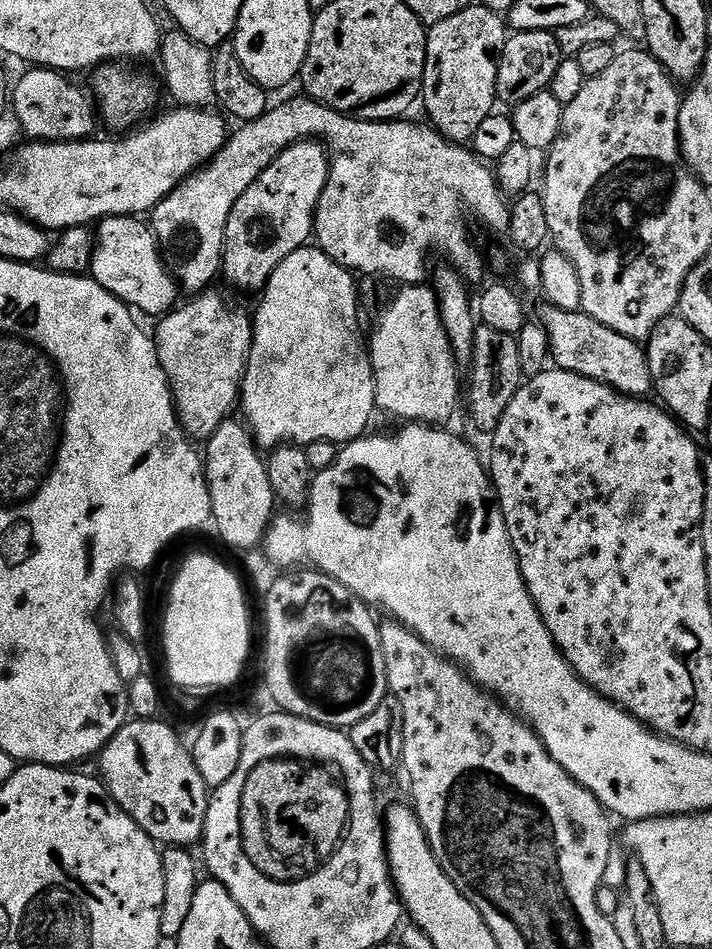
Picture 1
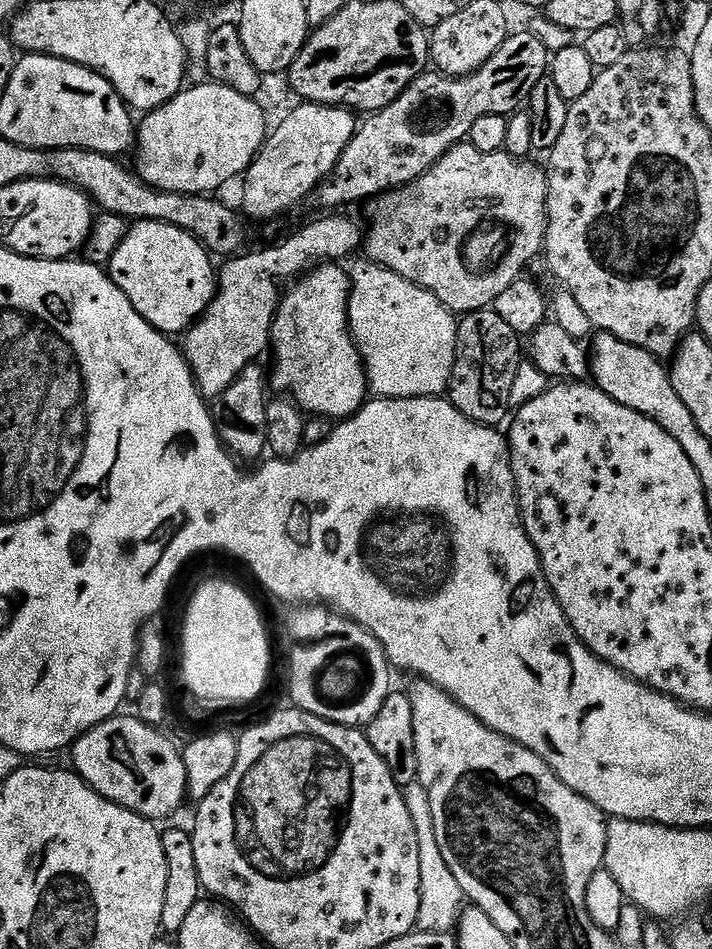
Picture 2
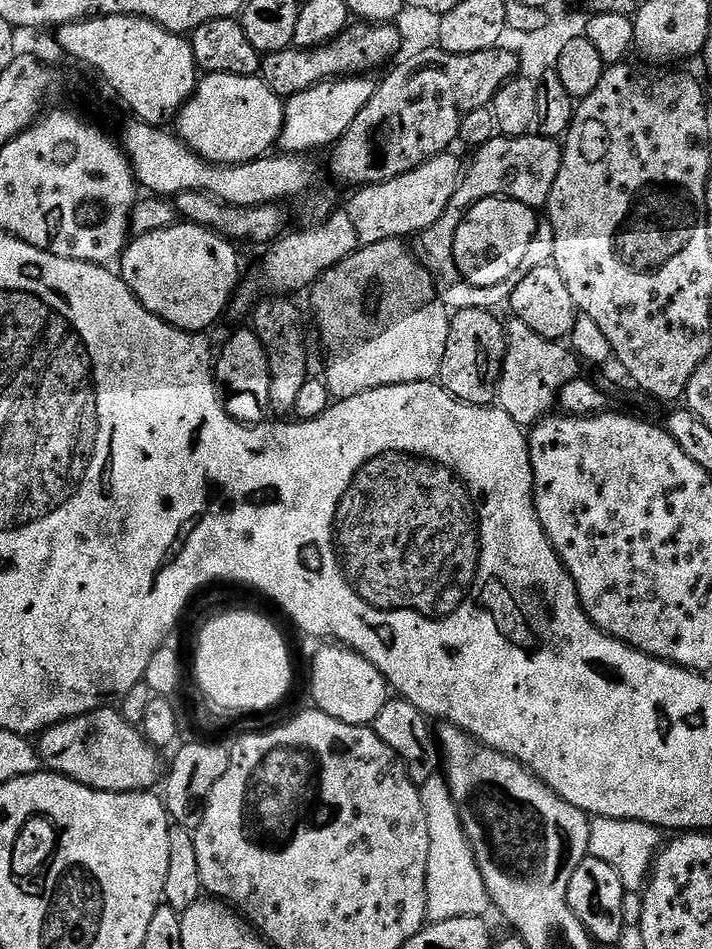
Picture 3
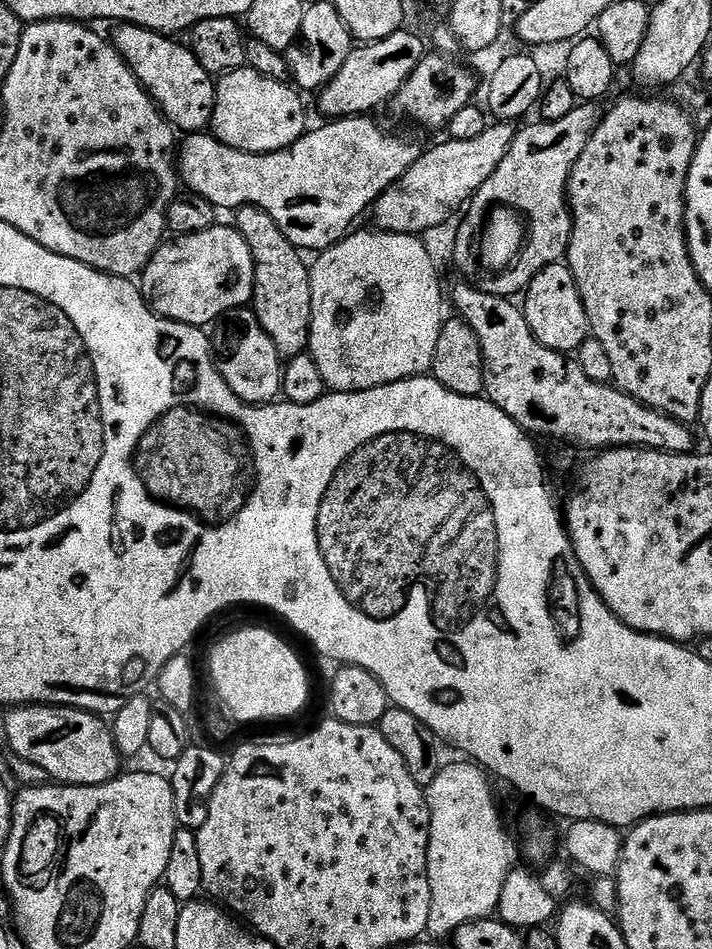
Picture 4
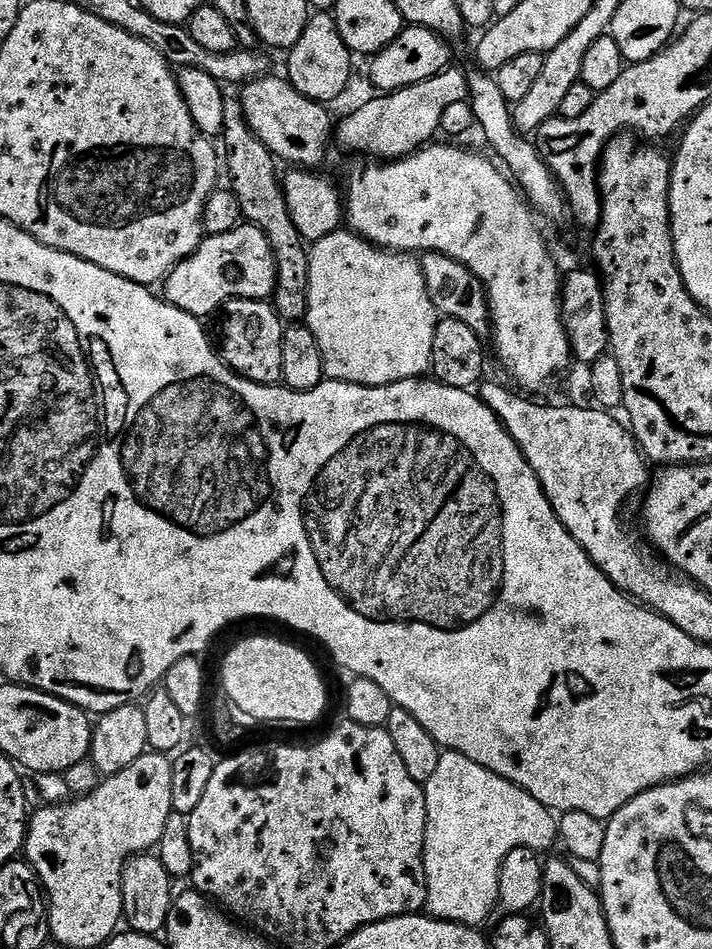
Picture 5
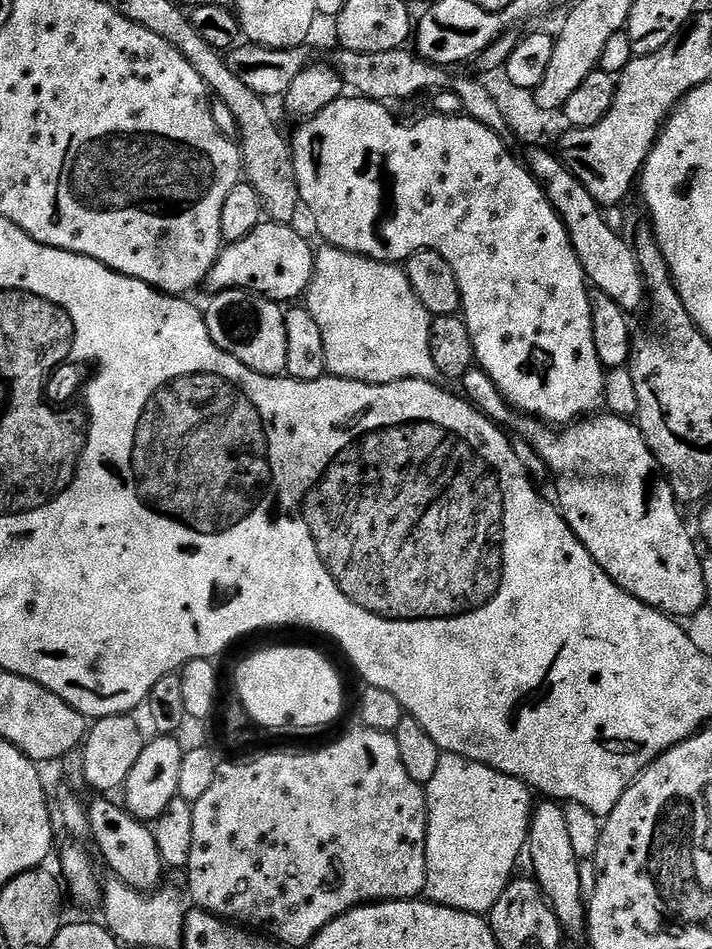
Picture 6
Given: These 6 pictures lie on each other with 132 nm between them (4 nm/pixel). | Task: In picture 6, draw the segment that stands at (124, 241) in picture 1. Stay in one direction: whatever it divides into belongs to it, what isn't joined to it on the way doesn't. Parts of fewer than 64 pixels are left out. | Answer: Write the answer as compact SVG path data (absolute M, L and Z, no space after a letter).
M261 222L246 238L233 244L224 244L219 258L214 262L206 281L213 293L225 292L228 288L246 288L258 292L267 300L296 302L305 295L312 271L316 265L314 248L304 241L292 224Z

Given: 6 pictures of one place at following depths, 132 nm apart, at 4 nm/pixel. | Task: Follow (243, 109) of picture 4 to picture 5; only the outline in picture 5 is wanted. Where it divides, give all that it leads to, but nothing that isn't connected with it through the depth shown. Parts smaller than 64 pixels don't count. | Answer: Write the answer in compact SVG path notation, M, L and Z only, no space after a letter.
M269 74L260 80L243 85L238 99L244 107L249 126L262 142L276 155L277 161L289 160L292 166L316 170L328 156L328 143L334 140L334 119L323 104L306 98L294 90L283 75Z

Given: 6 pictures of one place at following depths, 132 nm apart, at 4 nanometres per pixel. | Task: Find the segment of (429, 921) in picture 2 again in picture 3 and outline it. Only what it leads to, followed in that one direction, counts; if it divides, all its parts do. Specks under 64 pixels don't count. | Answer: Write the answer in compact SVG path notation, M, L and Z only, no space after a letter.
M443 775L430 777L425 784L419 785L422 806L426 810L426 826L430 826L430 862L426 870L426 894L428 895L428 920L446 922L446 918L466 918L467 916L484 916L490 908L486 884L476 866L472 848L468 845L466 834L460 825L458 810L452 801L448 782Z

